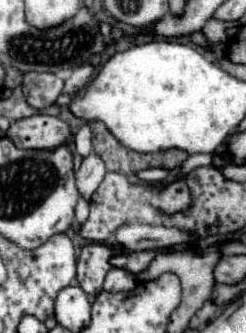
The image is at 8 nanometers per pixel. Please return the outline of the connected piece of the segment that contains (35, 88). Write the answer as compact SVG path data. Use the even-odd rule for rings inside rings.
M25 73L23 77L23 95L39 111L51 107L61 95L61 89L63 81L53 73Z

